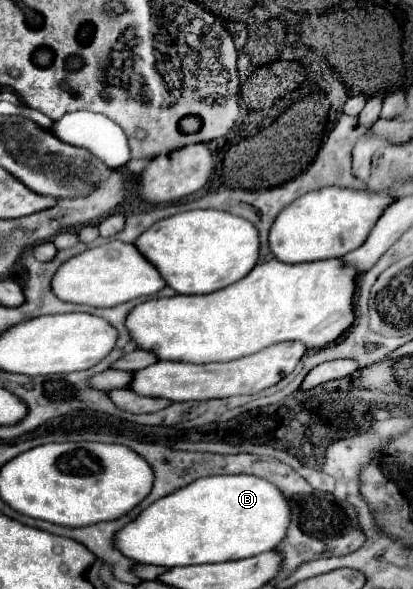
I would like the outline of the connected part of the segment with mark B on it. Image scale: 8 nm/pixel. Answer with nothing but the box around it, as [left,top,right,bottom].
[115,475,291,568]

